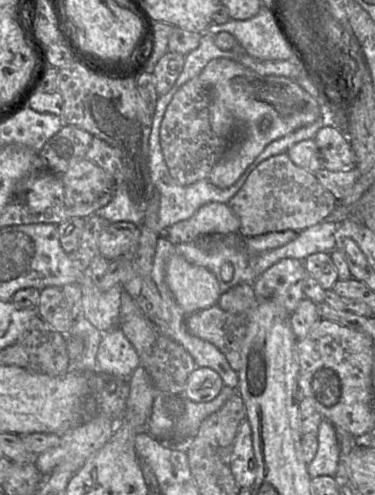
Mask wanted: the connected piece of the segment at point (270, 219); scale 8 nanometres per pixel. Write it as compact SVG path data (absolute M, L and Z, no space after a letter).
M286 153L258 164L227 203L240 220L238 234L242 237L284 230L300 232L322 222L338 204L339 200L320 184L313 172L294 164Z

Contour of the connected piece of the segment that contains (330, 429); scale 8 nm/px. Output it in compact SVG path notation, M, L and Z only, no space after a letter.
M323 418L316 433L318 448L313 460L307 464L311 478L321 475L335 475L340 460L340 446L335 426Z

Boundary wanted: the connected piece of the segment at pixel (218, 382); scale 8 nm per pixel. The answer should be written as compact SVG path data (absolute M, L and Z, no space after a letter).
M196 367L185 383L183 395L191 402L209 402L216 398L224 387L221 377L208 367Z

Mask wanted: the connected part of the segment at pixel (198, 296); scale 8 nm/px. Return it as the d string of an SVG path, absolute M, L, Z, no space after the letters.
M173 254L167 258L164 281L186 314L208 308L222 294L220 282L208 269Z

